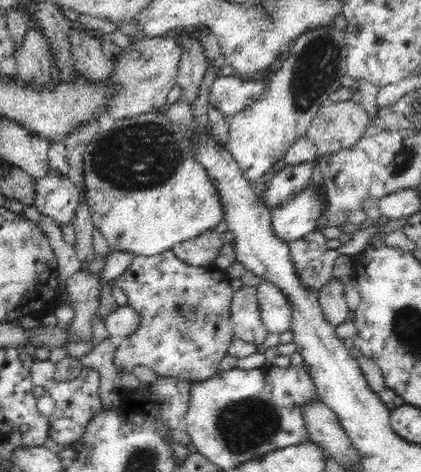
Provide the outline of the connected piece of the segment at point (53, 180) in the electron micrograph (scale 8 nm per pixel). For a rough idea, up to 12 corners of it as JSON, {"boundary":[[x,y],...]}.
{"boundary":[[55,169],[33,182],[42,216],[68,224],[76,215],[78,186]]}

